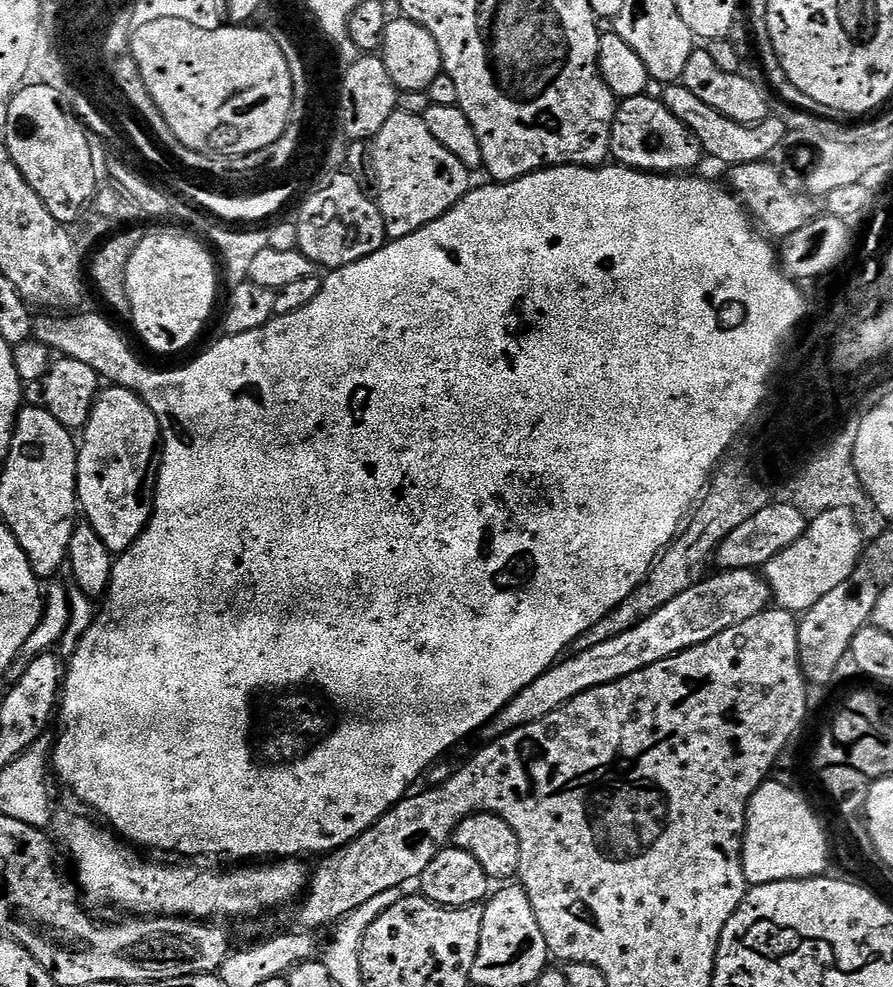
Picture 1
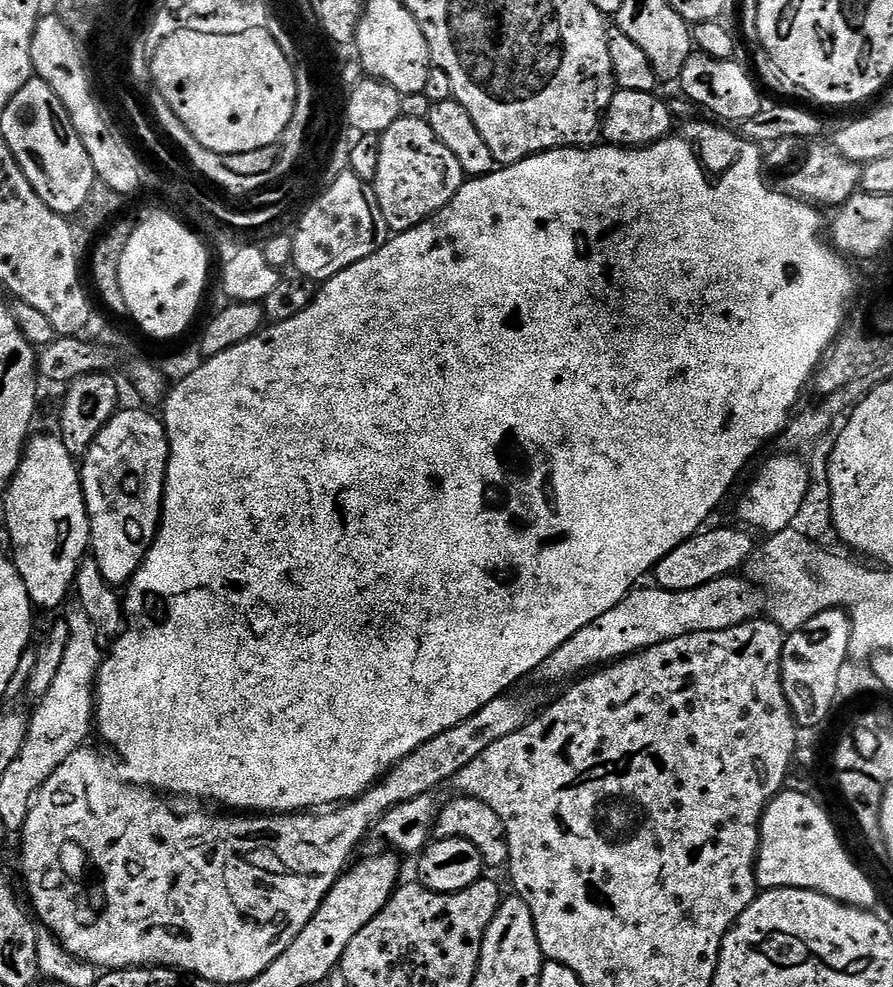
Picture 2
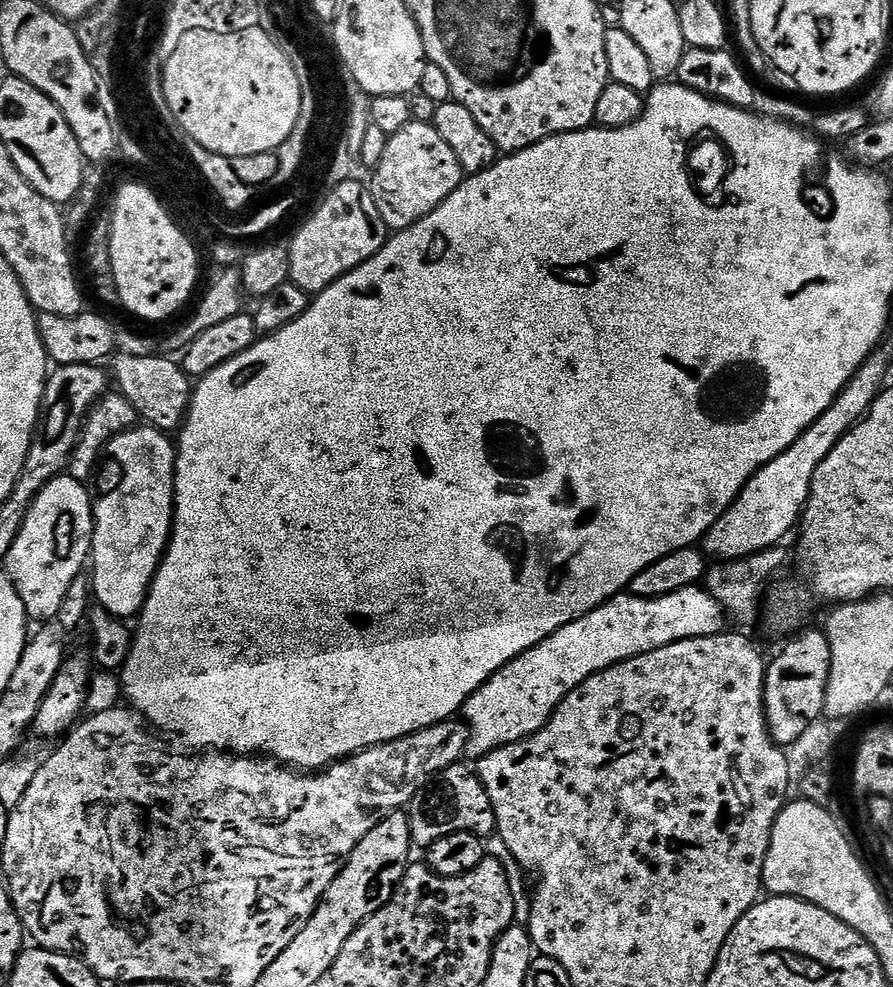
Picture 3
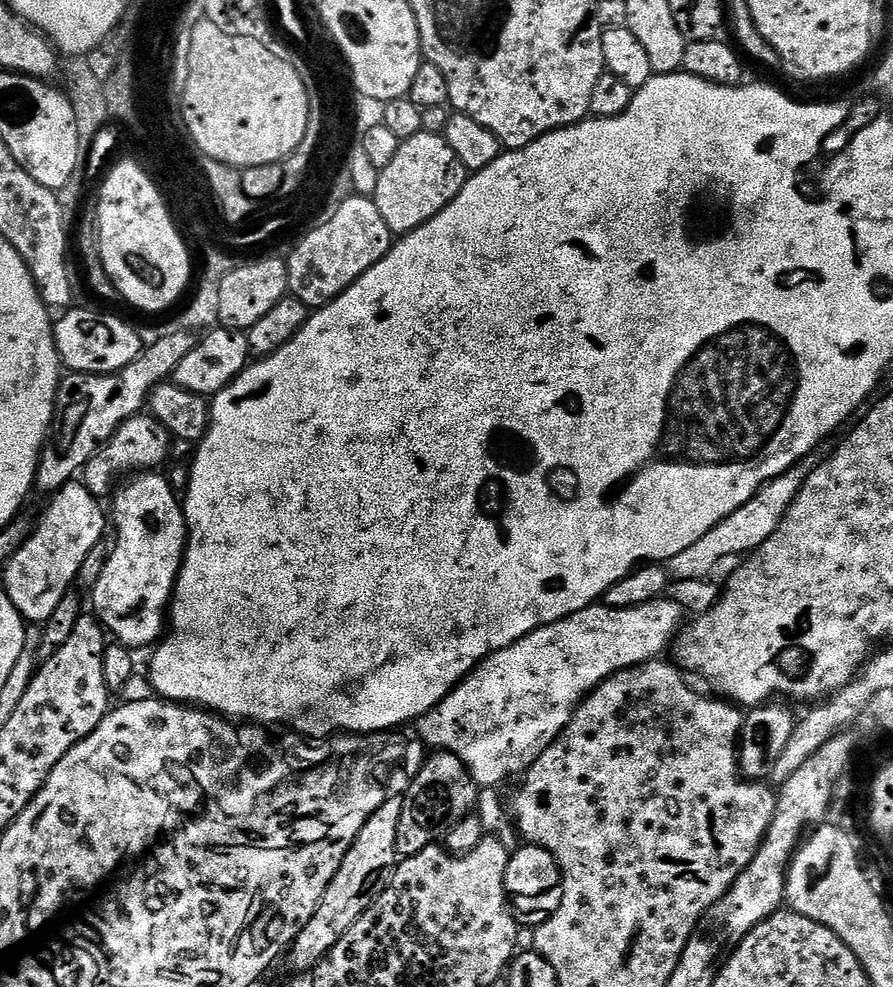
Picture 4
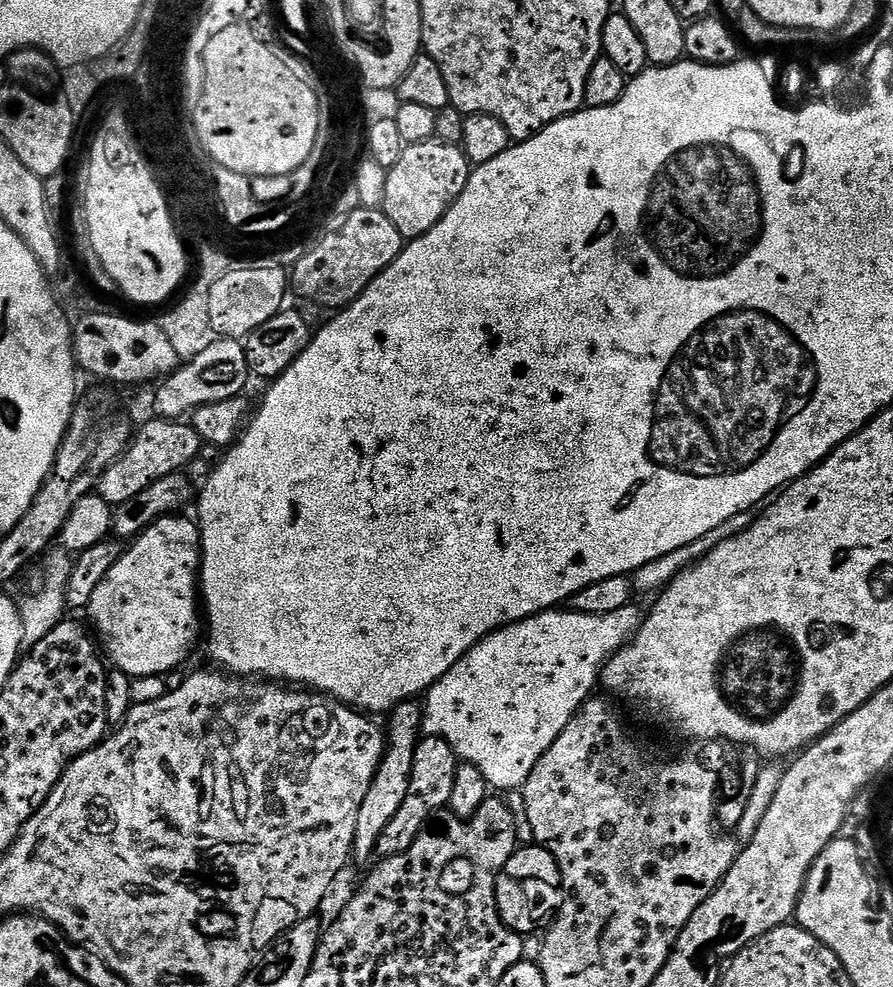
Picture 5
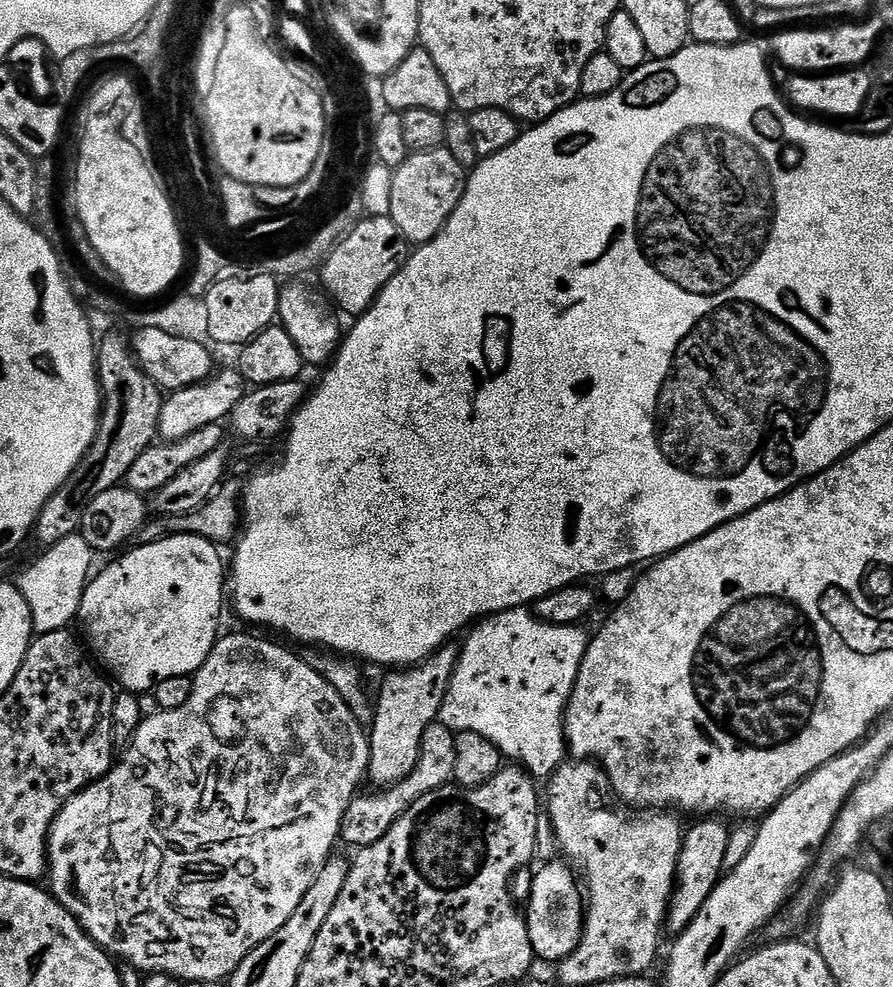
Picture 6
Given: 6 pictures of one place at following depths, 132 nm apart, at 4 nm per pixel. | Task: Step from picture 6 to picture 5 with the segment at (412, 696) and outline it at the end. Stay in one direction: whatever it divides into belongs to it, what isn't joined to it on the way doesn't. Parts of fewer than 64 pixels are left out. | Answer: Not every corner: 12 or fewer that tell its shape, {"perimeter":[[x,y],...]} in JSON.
{"perimeter":[[400,702],[384,757],[358,810],[355,859],[373,859],[378,834],[410,790],[422,708]]}

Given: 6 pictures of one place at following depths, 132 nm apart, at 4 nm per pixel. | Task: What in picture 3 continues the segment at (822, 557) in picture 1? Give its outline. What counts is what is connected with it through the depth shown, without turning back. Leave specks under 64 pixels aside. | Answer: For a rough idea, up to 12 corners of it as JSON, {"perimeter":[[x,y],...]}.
{"perimeter":[[703,586],[613,596],[464,704],[467,755],[532,736],[586,678],[718,636]]}

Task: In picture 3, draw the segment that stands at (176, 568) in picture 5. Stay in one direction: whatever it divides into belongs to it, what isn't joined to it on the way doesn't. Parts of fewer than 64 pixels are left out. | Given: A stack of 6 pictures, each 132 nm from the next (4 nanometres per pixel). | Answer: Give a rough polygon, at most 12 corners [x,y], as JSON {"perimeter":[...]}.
{"perimeter":[[119,432],[94,476],[91,595],[139,617],[176,512],[176,449]]}

